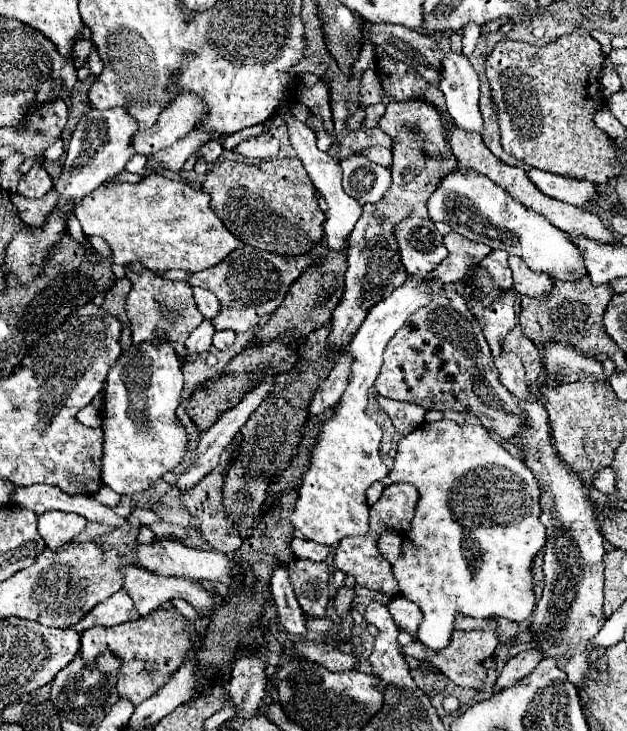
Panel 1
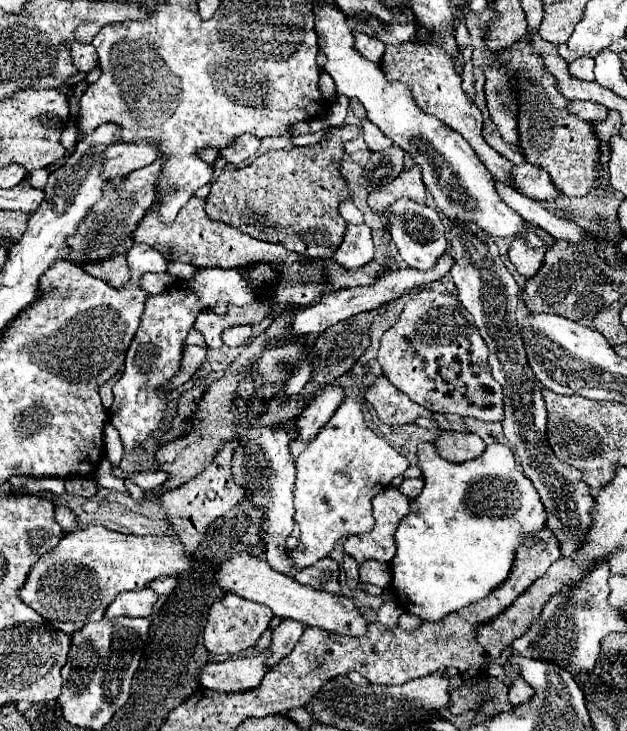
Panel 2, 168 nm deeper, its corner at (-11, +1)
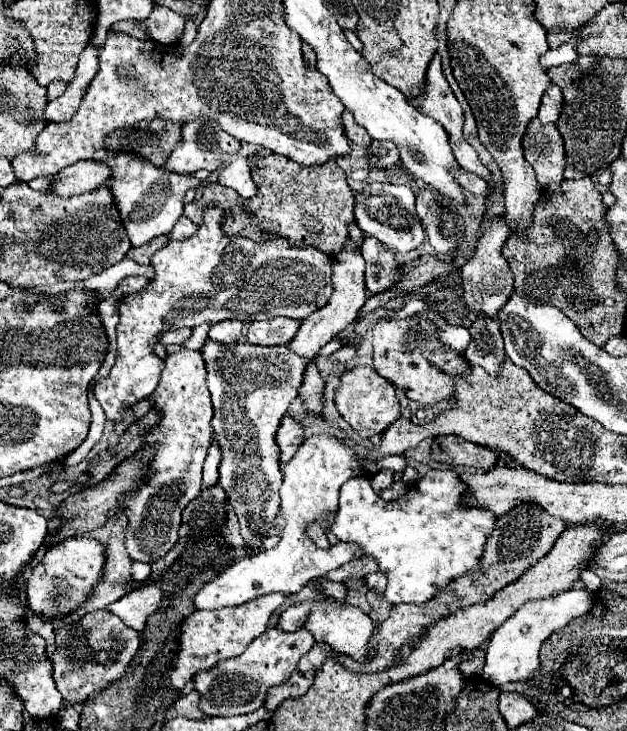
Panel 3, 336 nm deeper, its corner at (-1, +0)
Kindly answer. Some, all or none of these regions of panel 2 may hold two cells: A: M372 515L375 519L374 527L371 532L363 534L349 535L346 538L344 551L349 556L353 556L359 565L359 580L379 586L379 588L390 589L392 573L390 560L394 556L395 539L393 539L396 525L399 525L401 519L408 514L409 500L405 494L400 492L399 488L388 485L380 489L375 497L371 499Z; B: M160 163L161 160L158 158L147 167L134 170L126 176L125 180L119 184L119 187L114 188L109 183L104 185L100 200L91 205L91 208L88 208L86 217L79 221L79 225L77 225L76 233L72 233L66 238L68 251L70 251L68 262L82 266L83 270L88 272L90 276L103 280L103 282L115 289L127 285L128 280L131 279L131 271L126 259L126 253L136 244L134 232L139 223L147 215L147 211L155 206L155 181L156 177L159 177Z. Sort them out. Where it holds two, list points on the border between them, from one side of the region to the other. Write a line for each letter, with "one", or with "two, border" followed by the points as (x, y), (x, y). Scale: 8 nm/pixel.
A: two, border (389, 562), (370, 558), (365, 559), (360, 564)
B: two, border (125, 255), (120, 253), (100, 261), (84, 262), (81, 265)

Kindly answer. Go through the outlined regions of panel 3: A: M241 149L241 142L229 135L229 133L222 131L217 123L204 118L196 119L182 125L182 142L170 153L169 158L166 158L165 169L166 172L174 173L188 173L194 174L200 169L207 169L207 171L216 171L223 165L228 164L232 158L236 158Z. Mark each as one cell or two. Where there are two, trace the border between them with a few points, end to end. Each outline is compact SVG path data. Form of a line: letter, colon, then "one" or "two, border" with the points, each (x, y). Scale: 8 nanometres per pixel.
A: one

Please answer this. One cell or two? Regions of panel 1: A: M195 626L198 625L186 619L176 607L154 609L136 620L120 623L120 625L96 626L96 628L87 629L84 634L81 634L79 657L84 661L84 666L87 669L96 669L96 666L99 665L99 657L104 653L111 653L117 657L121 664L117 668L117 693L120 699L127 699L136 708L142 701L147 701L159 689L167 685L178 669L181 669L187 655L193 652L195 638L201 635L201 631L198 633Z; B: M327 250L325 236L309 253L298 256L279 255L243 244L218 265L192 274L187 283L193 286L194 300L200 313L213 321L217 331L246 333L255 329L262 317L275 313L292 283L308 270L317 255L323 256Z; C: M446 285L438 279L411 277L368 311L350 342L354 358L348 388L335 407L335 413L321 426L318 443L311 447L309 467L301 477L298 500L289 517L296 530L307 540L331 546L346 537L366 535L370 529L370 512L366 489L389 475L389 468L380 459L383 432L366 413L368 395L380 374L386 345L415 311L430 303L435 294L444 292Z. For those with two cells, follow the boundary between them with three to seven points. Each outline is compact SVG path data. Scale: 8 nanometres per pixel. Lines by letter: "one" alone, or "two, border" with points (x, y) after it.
A: one
B: two, border (193, 286), (197, 285), (206, 288), (217, 298), (220, 310), (211, 319)
C: one

